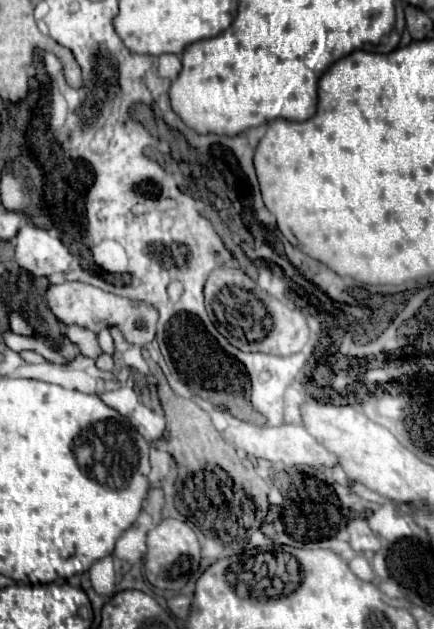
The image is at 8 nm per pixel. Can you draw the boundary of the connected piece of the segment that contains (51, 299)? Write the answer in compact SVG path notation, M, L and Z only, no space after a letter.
M63 282L63 284L53 284L47 290L47 302L51 312L63 322L63 324L77 324L81 328L93 330L95 334L101 332L103 328L111 328L117 326L123 334L123 338L129 344L135 346L147 346L149 342L153 342L155 332L157 332L157 310L153 306L149 306L147 302L133 302L129 298L123 296L115 296L111 292L105 292L97 286L91 284L83 284L83 282Z

